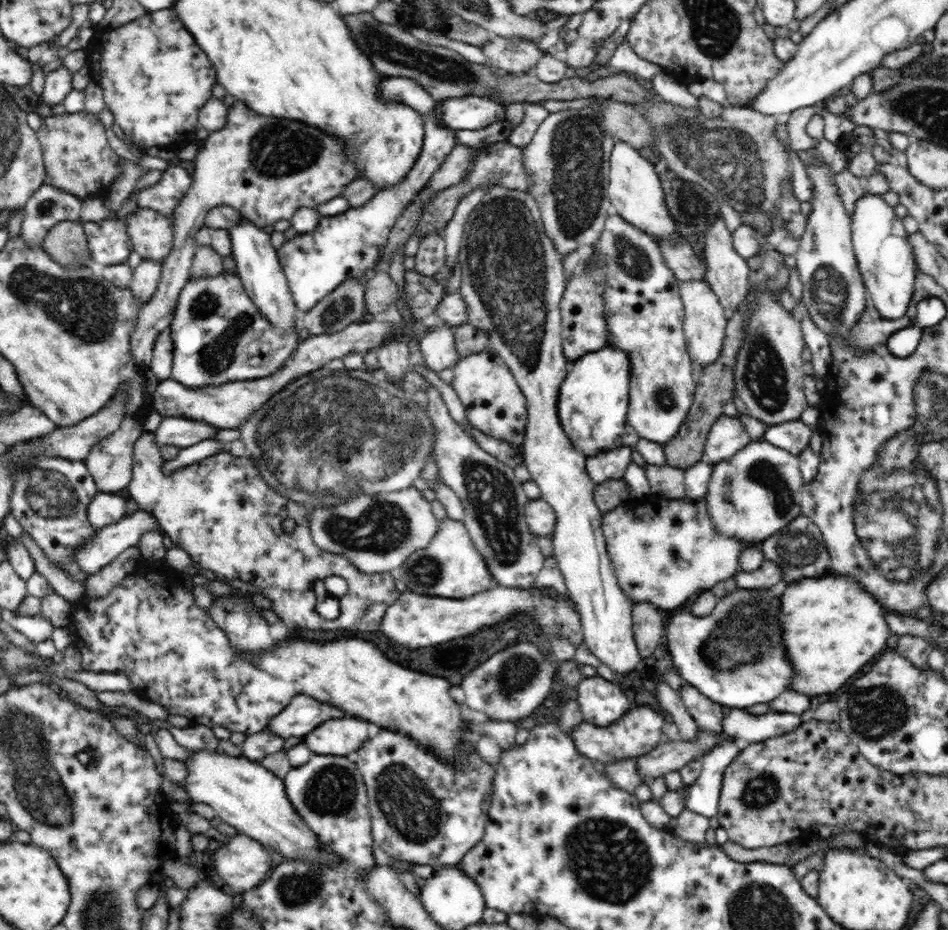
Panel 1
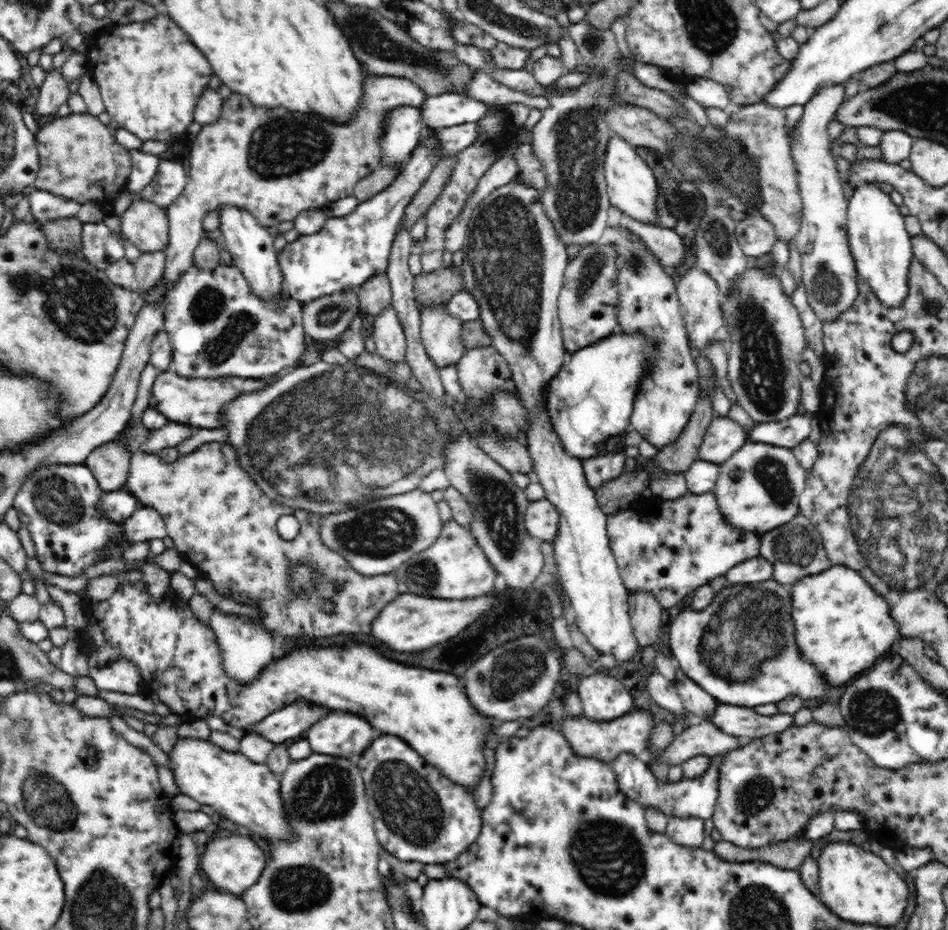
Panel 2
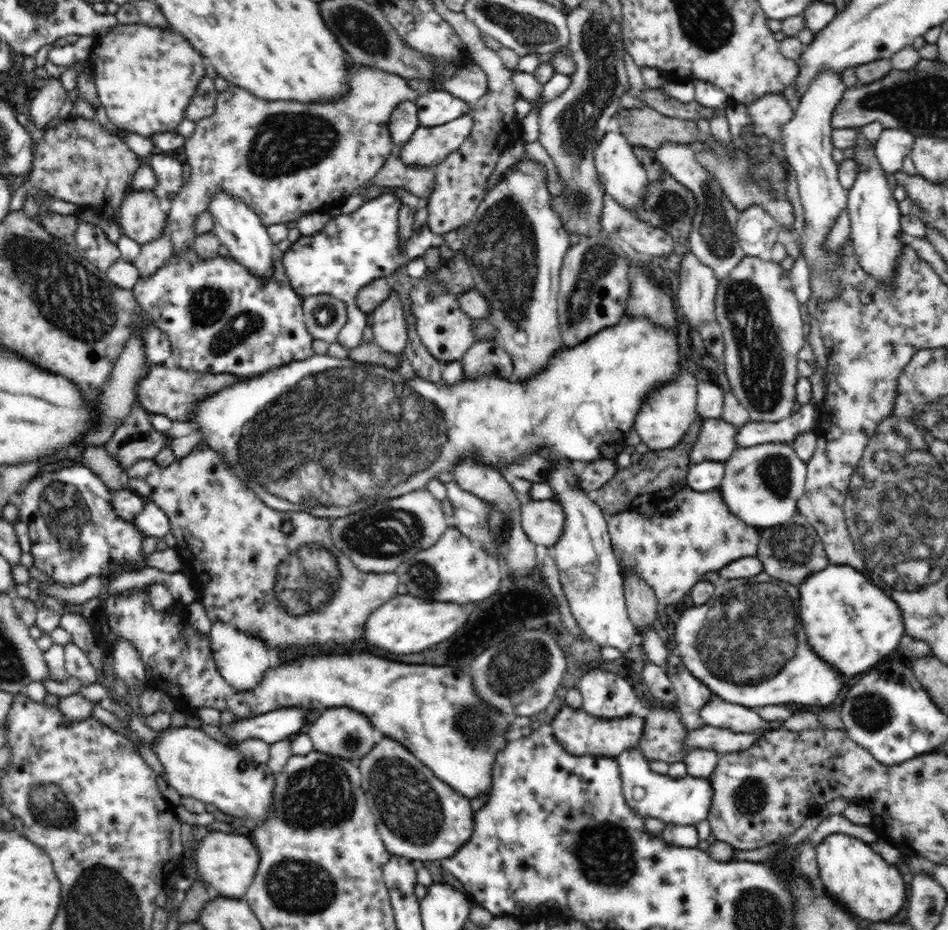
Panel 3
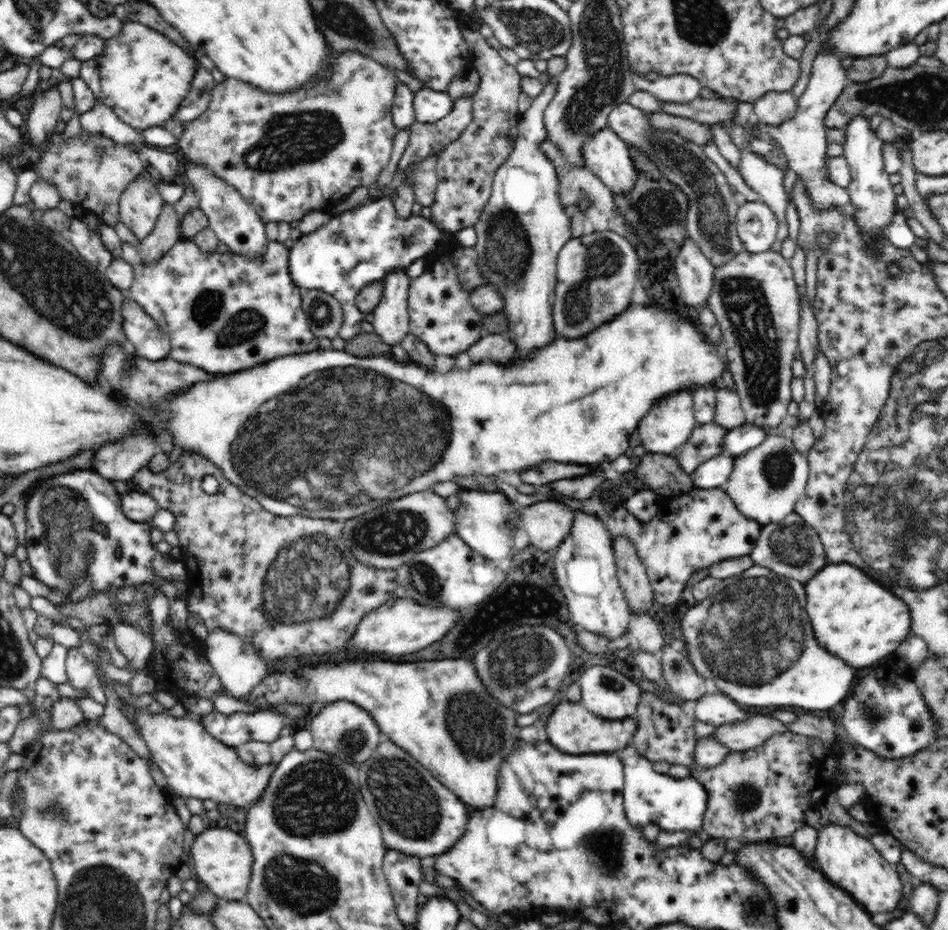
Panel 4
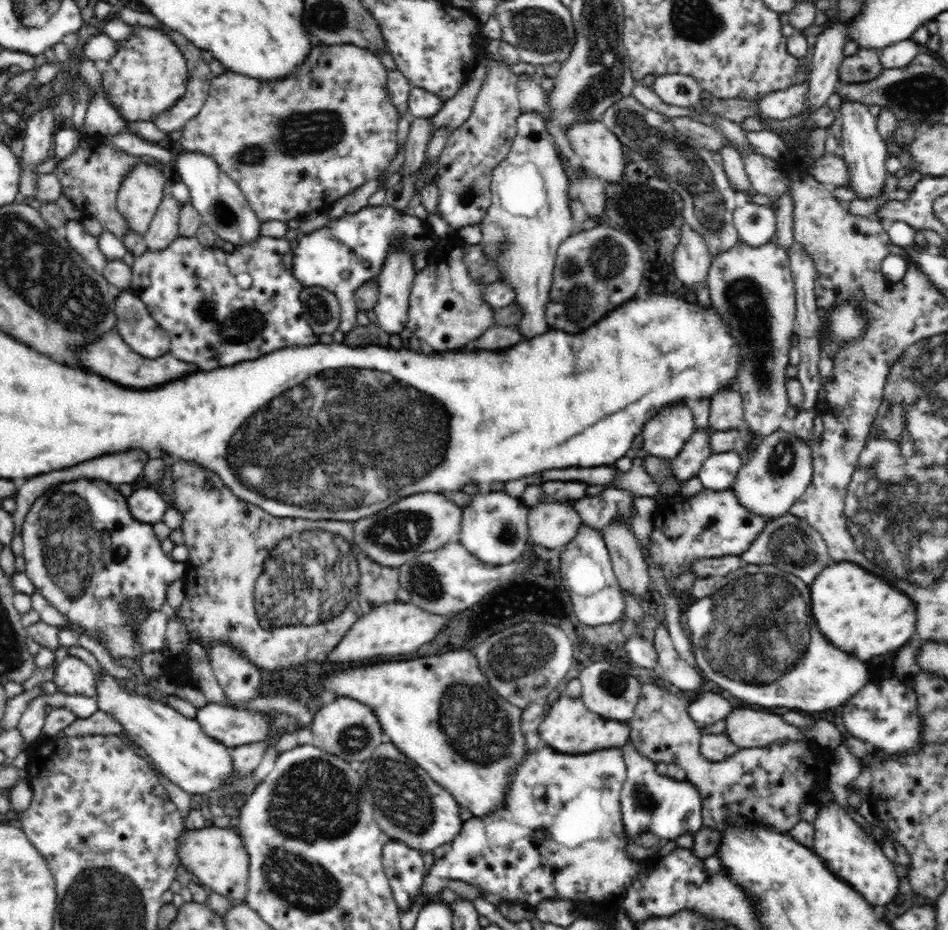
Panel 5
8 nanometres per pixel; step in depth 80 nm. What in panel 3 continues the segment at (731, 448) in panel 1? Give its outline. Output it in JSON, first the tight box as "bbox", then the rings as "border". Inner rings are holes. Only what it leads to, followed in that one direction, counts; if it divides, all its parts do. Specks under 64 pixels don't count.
{"bbox":[690,418,737,465],"border":[[[721,418],[703,420],[698,440],[690,450],[690,465],[706,460],[726,461],[737,449],[736,430]]]}

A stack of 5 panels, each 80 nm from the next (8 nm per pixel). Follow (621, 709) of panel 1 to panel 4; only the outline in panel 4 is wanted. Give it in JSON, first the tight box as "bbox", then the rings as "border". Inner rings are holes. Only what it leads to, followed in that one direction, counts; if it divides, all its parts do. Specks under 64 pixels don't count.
{"bbox":[577,665,640,720],"border":[[[594,665],[582,670],[577,683],[581,688],[581,703],[596,716],[610,720],[634,717],[640,704],[640,688],[628,677],[609,665]]]}

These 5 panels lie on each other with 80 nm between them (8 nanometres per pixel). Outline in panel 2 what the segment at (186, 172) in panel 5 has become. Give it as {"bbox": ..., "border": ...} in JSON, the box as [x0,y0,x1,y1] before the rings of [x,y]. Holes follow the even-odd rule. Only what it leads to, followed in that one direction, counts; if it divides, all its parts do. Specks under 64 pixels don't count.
{"bbox":[217,204,285,301],"border":[[[222,204],[217,210],[220,216],[218,230],[224,237],[225,248],[233,258],[233,265],[242,271],[256,297],[264,298],[264,301],[276,298],[285,288],[277,252],[272,245],[274,244],[272,234],[247,209],[232,204]]]}

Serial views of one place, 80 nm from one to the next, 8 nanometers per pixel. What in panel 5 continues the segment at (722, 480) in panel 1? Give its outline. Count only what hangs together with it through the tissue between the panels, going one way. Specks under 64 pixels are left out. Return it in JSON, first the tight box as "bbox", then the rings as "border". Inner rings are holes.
{"bbox":[731,429,812,519],"border":[[[780,429],[763,437],[748,463],[740,470],[735,480],[736,484],[731,490],[746,510],[762,518],[776,519],[788,513],[804,491],[811,486],[812,459],[811,445],[808,441],[802,440],[794,432],[788,433]]]}

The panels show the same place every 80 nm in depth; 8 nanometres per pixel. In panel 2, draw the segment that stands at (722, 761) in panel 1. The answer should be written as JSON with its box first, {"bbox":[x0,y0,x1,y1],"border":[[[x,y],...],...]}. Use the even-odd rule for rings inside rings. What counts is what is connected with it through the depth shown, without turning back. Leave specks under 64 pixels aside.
{"bbox":[612,753,724,819],"border":[[[621,753],[612,764],[612,771],[616,774],[616,783],[619,791],[628,799],[640,804],[643,809],[653,807],[660,810],[669,818],[700,818],[712,819],[718,796],[719,769],[724,756],[717,755],[710,759],[710,768],[706,774],[699,778],[678,782],[659,782],[651,768],[644,762],[644,757],[636,757],[632,753]]]}

